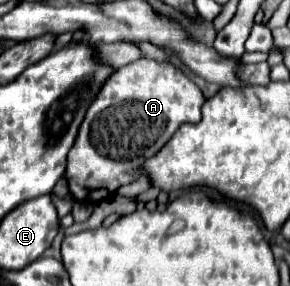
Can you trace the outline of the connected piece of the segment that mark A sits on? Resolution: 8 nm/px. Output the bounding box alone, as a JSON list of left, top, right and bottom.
[65,58,205,202]

